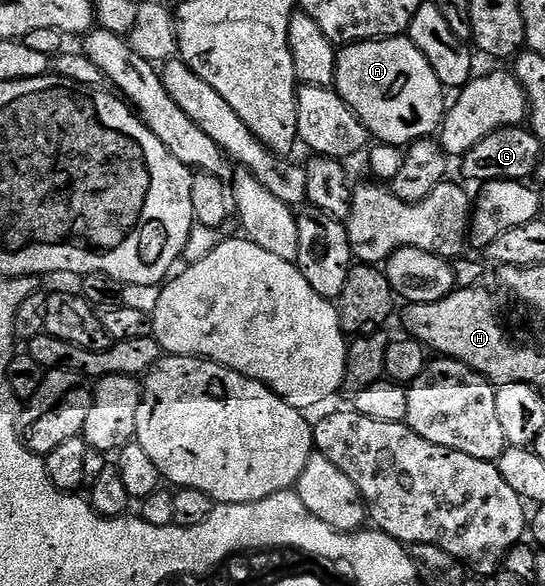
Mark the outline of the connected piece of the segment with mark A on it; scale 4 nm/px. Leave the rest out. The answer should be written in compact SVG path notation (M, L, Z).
M408 36L340 47L335 89L378 143L400 148L436 135L445 119L446 87Z

